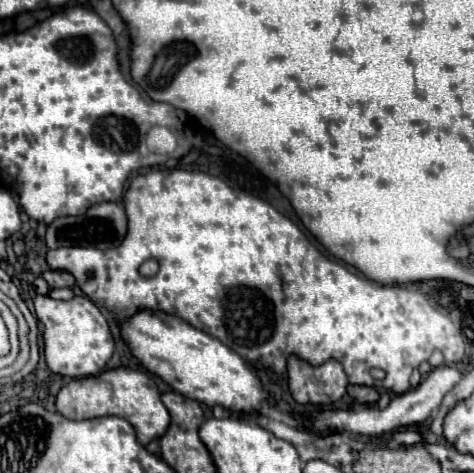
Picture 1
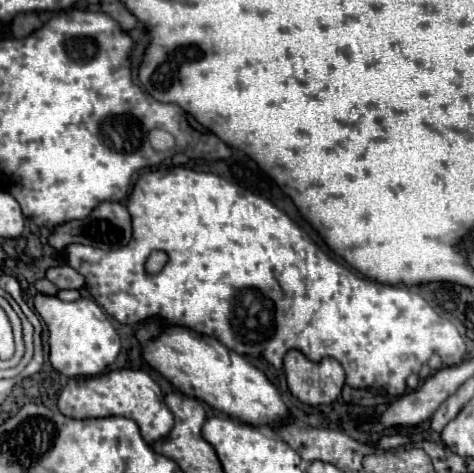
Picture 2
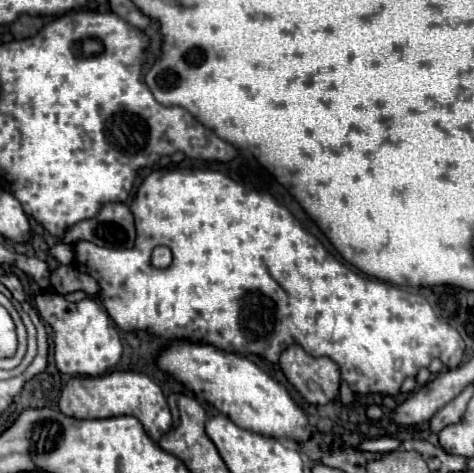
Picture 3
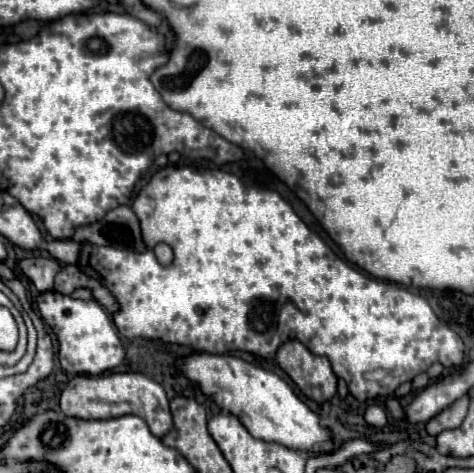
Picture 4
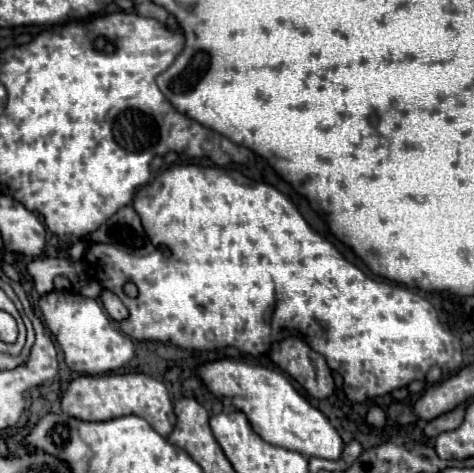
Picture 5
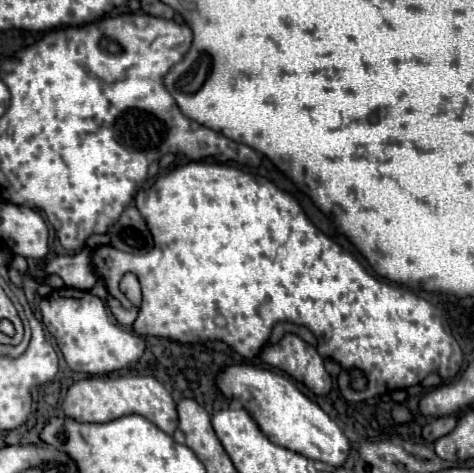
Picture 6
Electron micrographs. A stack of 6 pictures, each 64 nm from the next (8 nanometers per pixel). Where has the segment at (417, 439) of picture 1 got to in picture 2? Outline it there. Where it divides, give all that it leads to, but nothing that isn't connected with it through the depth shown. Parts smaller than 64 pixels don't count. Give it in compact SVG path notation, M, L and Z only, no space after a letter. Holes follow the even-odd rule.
M394 434L394 436L382 436L380 442L378 442L378 446L380 446L380 448L398 448L398 446L408 444L408 442L410 442L408 436L404 436L404 434Z

